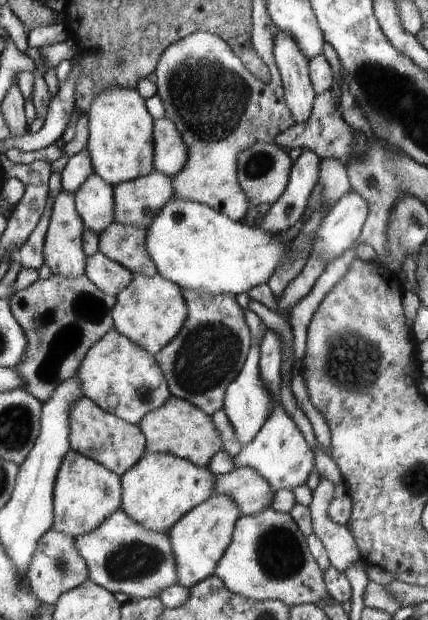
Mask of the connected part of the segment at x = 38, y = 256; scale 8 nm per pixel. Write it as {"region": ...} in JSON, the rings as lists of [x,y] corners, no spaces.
{"region":[[[48,194],[44,214],[42,214],[38,226],[34,228],[30,237],[26,240],[26,244],[24,244],[24,246],[17,252],[21,267],[28,268],[28,270],[38,271],[39,278],[42,280],[46,280],[52,275],[50,268],[44,264],[43,247],[44,236],[49,228],[49,220],[53,211],[54,201],[52,196]]]}

